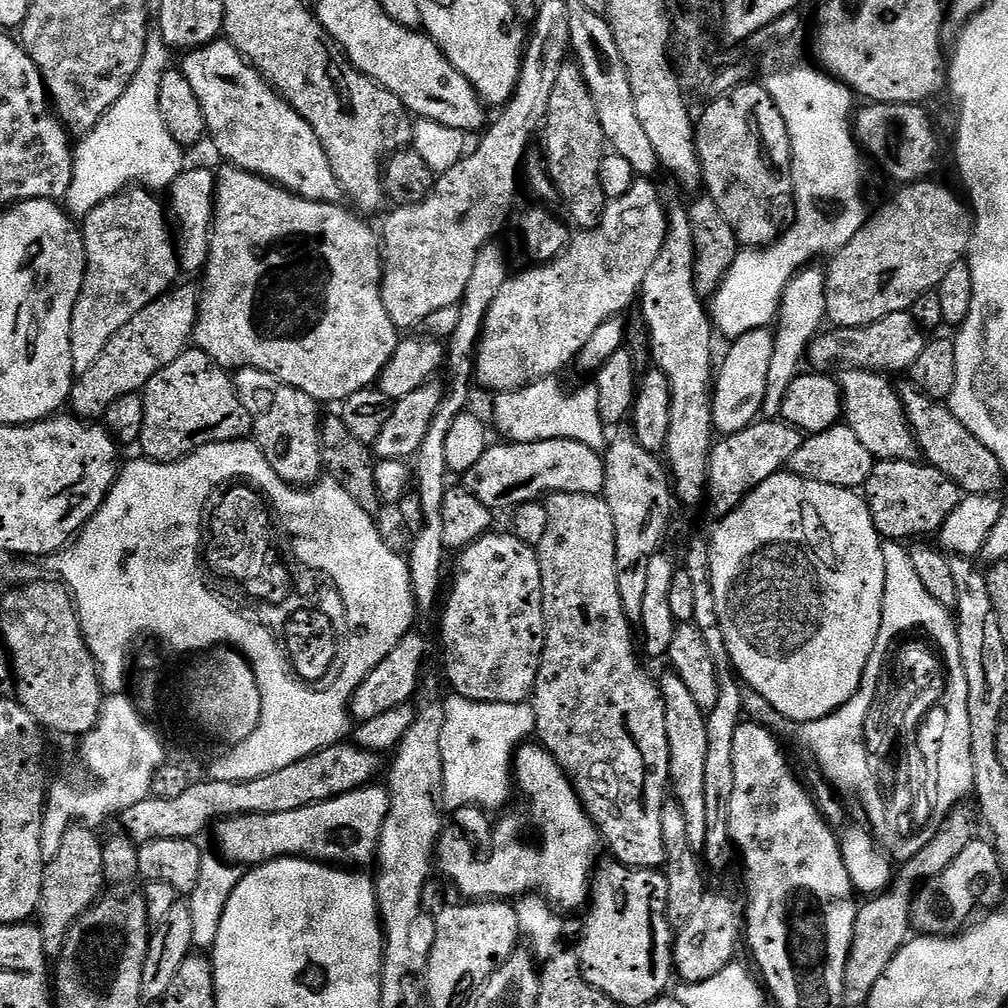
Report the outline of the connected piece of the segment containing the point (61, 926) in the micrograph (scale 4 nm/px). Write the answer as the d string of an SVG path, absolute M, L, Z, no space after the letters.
M73 823L62 834L62 844L58 850L45 863L44 877L42 878L42 894L40 895L40 905L36 907L36 916L38 917L38 927L42 938L44 939L44 955L48 958L59 956L64 939L68 933L68 928L84 911L96 903L101 894L105 891L104 867L102 866L102 850L104 845L101 837L96 837L97 833L93 829L85 826L83 823Z

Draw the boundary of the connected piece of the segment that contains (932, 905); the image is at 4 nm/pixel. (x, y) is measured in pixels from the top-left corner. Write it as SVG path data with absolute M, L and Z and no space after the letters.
M983 839L970 841L962 850L962 854L958 854L958 858L954 858L954 862L946 866L946 870L932 877L915 893L912 923L917 933L929 936L955 936L977 915L976 907L979 906L983 896L988 900L1001 899L1000 857L991 843Z

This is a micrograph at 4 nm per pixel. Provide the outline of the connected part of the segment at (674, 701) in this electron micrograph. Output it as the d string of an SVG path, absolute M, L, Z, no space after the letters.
M665 671L664 677L659 677L660 696L664 700L666 710L666 738L670 746L670 762L668 763L668 778L670 792L678 806L682 806L682 814L686 818L686 835L690 838L690 846L696 853L703 853L706 842L706 730L708 729L708 717L694 702L686 682L678 678L675 672Z

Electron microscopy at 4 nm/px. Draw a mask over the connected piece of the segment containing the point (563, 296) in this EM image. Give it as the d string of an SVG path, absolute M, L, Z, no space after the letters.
M636 178L626 194L605 203L598 226L576 234L580 236L573 235L568 247L555 260L528 266L517 276L516 273L509 275L502 290L498 290L498 298L490 302L490 310L486 314L476 354L474 380L477 385L480 383L482 387L489 388L490 393L497 394L555 377L571 360L573 363L579 357L590 334L594 334L602 322L619 317L620 311L631 300L633 303L637 299L646 270L650 270L650 262L658 258L658 250L662 250L668 229L668 210L662 192L660 196L652 183L648 178Z

